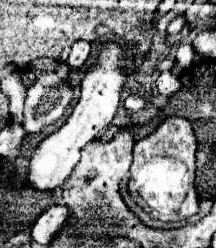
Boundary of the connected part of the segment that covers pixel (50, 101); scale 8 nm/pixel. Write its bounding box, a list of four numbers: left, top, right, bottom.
[22,73,74,133]

